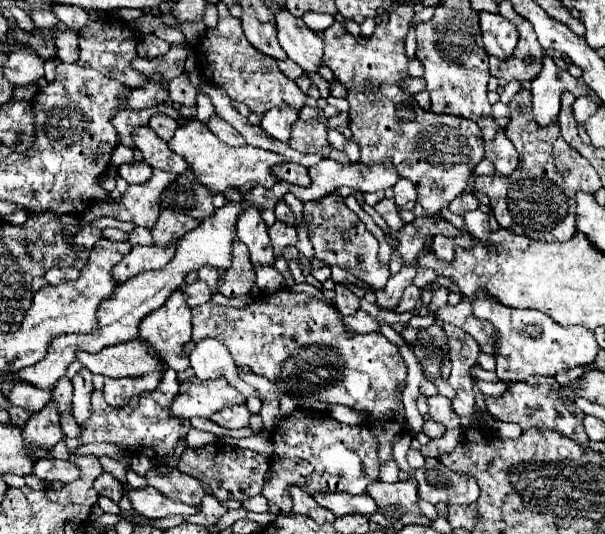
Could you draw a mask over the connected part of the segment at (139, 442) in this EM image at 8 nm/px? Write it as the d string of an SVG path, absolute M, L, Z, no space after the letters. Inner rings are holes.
M167 368L163 374L161 384L151 394L141 394L129 400L123 408L113 408L103 400L101 392L93 392L91 404L93 404L93 416L89 418L87 426L83 428L81 442L113 442L121 448L127 448L131 455L143 454L149 458L171 456L179 444L181 438L187 436L191 430L191 424L187 418L179 418L171 414L171 402L179 394L179 382L177 372Z

